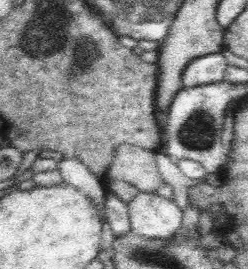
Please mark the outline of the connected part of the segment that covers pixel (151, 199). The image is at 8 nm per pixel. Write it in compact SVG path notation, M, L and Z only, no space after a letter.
M139 192L127 202L131 232L146 238L166 239L180 228L183 212L174 199L154 192Z

